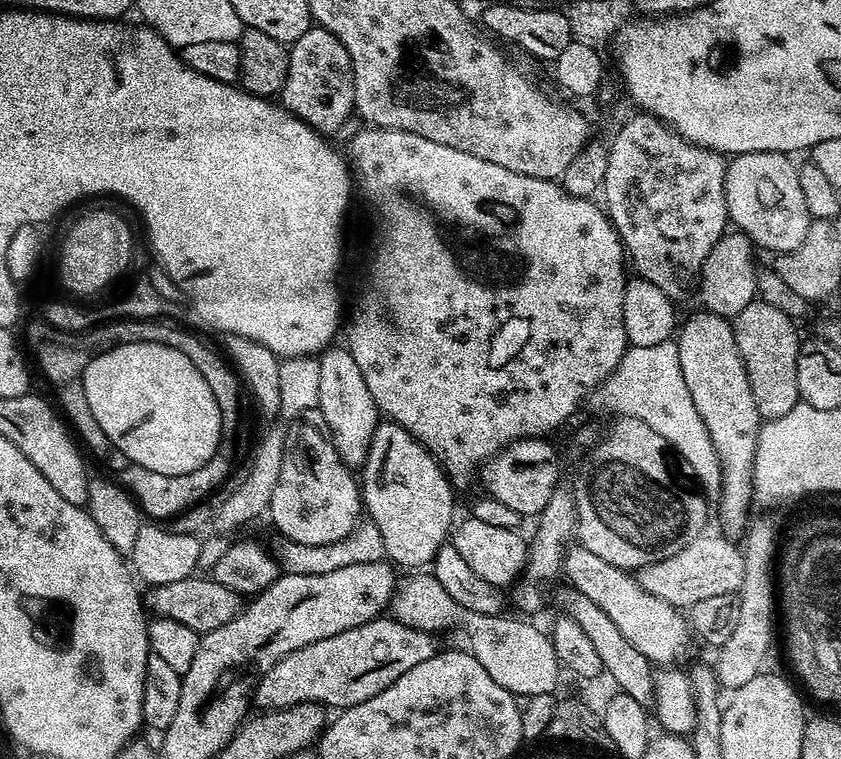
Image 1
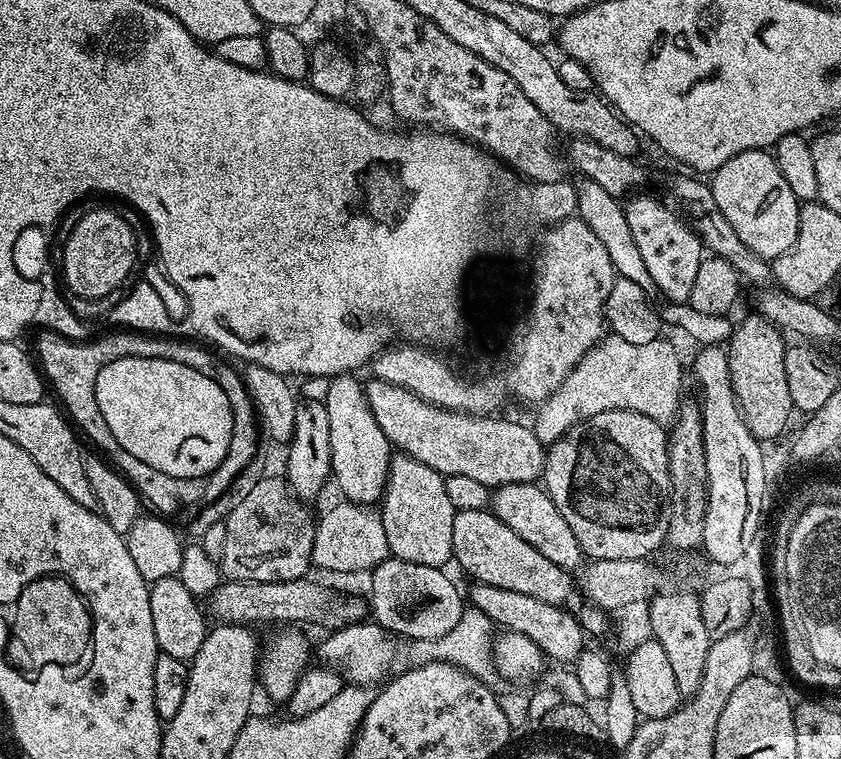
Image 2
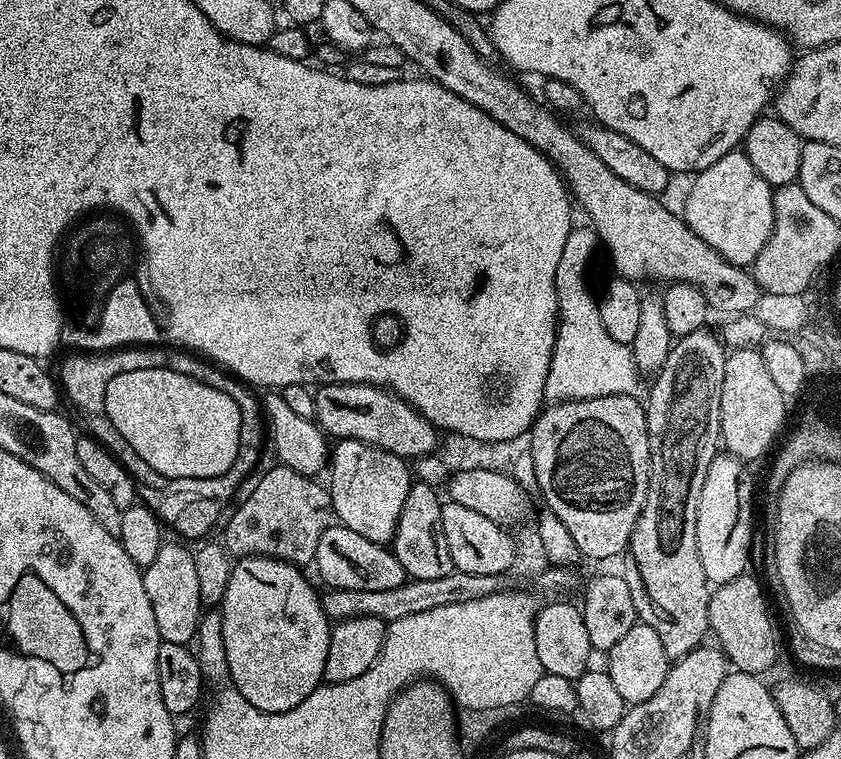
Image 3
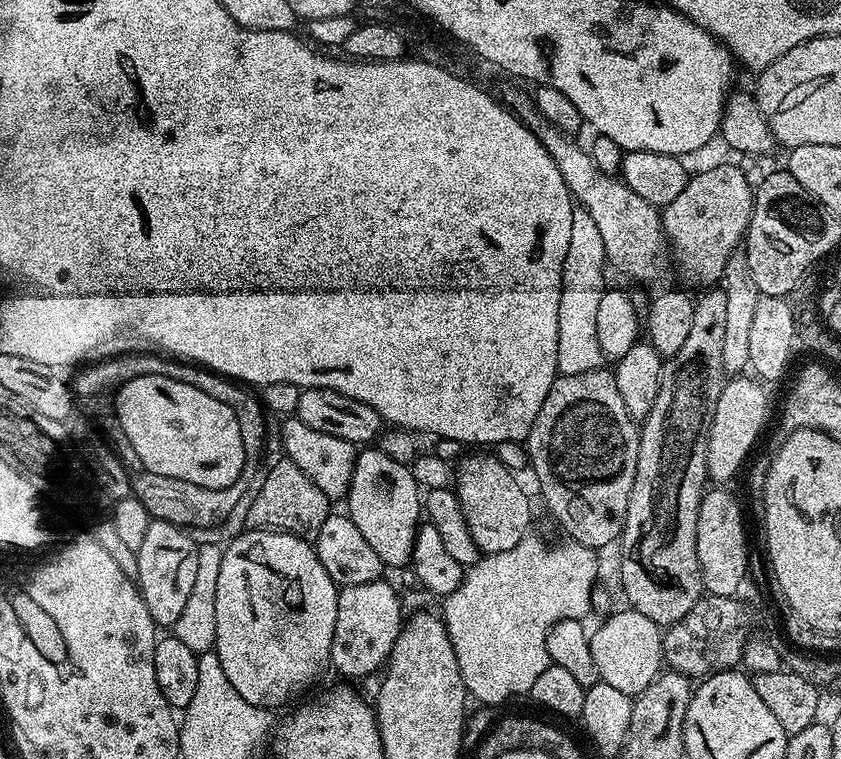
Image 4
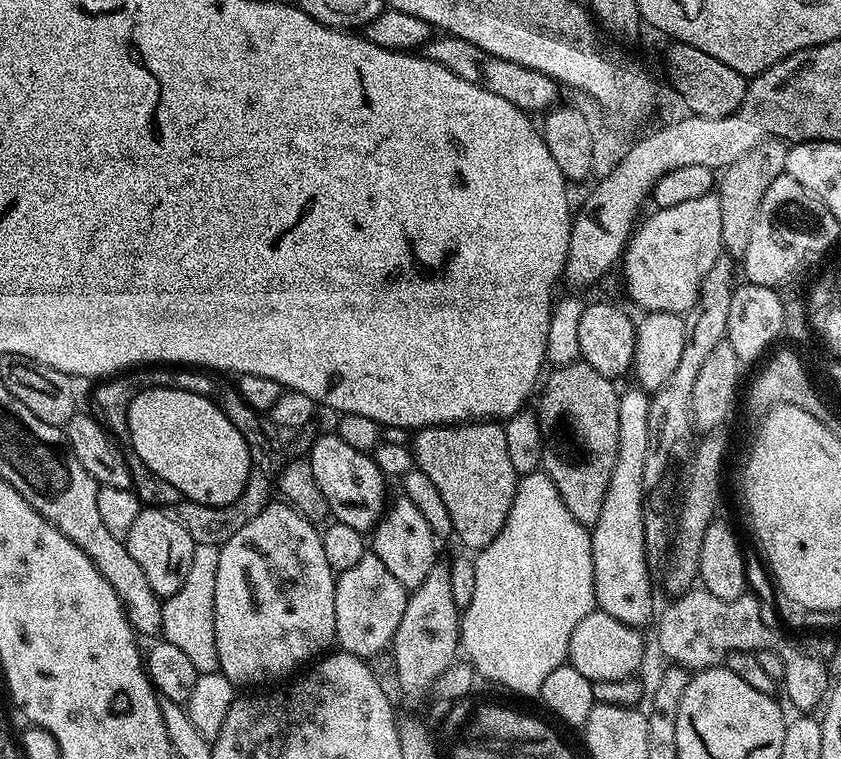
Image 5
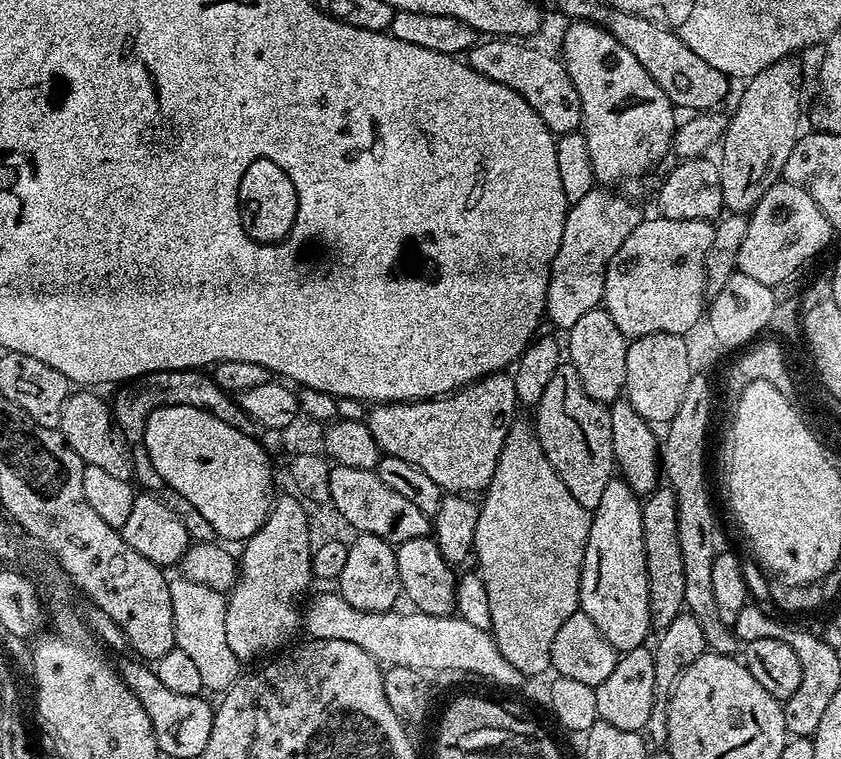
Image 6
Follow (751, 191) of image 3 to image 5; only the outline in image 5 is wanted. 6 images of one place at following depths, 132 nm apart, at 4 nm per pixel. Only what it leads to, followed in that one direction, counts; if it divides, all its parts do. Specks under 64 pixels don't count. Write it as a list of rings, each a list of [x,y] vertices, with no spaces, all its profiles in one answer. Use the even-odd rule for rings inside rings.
[[[709,194],[678,206],[656,208],[653,216],[633,231],[622,257],[624,288],[644,312],[688,312],[700,293],[700,283],[714,258],[722,254],[722,206],[719,195]]]

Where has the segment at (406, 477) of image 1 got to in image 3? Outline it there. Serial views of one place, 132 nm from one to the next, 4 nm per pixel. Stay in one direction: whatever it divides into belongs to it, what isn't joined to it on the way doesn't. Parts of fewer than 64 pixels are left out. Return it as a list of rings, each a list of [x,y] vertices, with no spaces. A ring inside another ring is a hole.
[[[413,483],[408,491],[406,506],[402,506],[402,514],[396,527],[396,535],[390,541],[393,554],[402,562],[405,577],[414,580],[430,578],[446,578],[454,569],[450,558],[450,546],[446,546],[446,534],[442,534],[442,503],[436,497],[437,489],[423,483]]]

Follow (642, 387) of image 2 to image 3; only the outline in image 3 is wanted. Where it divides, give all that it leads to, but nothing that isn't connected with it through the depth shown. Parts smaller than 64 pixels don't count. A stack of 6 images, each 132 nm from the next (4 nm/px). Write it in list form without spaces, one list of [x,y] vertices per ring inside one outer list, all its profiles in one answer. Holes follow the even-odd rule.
[[[591,226],[573,227],[566,238],[566,246],[562,246],[562,258],[556,271],[556,307],[558,323],[556,325],[556,345],[552,351],[550,370],[546,374],[545,401],[559,402],[561,400],[585,400],[599,396],[630,396],[639,393],[640,376],[636,359],[632,356],[629,345],[614,342],[610,334],[606,334],[606,326],[600,321],[600,305],[597,297],[587,288],[588,271],[592,268],[592,259],[598,249],[596,229]]]

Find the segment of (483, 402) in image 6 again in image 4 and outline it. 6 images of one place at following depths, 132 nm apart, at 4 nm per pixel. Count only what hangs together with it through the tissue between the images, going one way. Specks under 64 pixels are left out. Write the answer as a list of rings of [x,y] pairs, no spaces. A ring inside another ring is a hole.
[[[495,454],[468,456],[461,462],[460,468],[458,464],[455,469],[454,491],[460,500],[460,509],[466,518],[466,526],[470,526],[470,538],[474,538],[481,553],[493,556],[502,550],[514,550],[514,546],[518,546],[518,542],[522,542],[529,535],[528,527],[532,524],[532,504],[516,478],[518,478],[517,473],[504,466]]]

